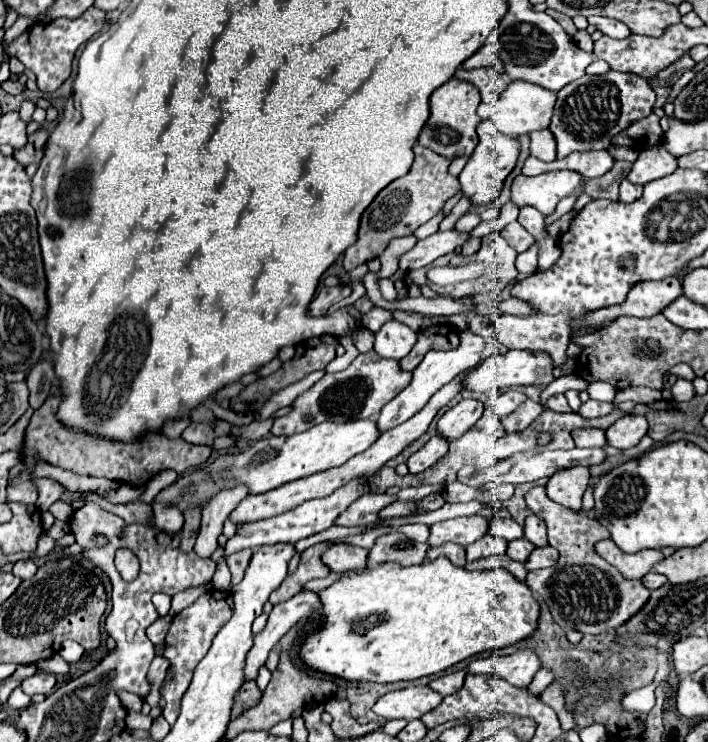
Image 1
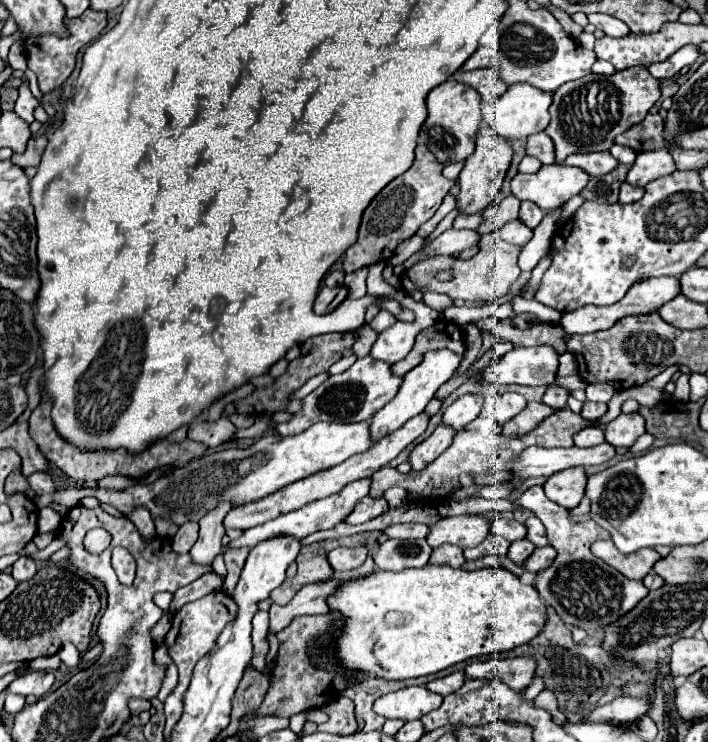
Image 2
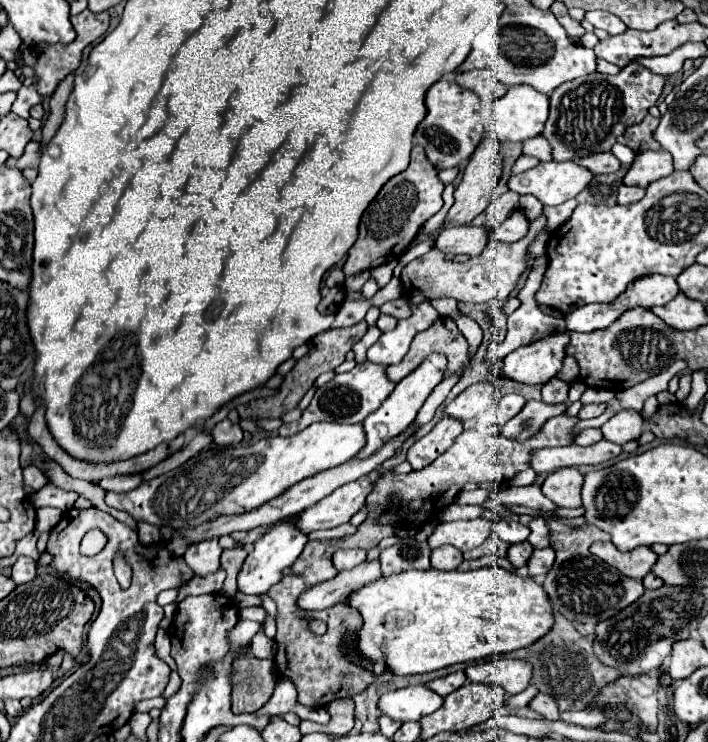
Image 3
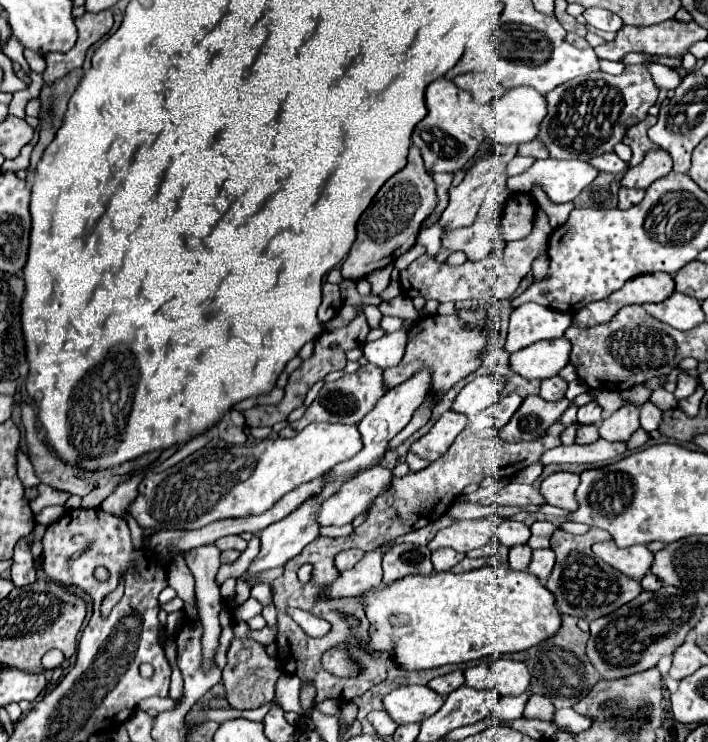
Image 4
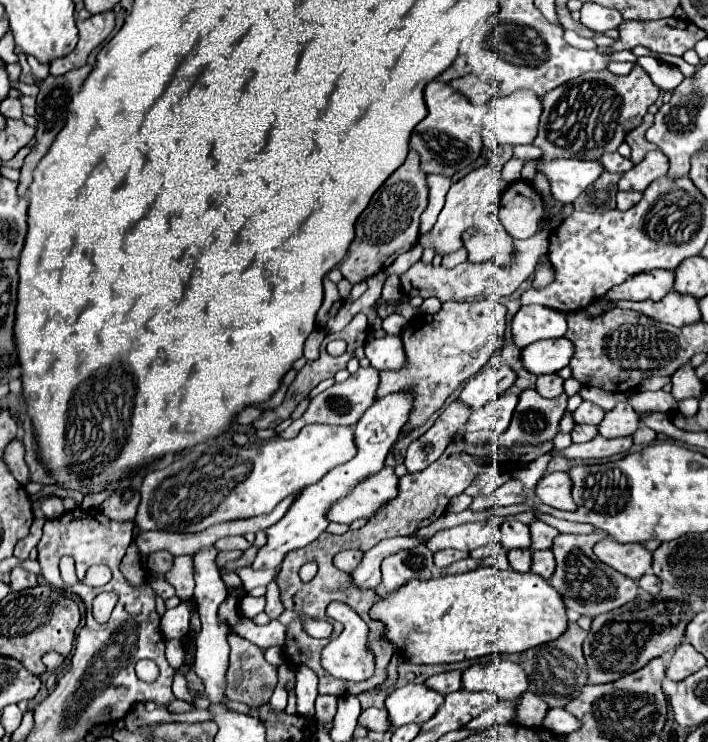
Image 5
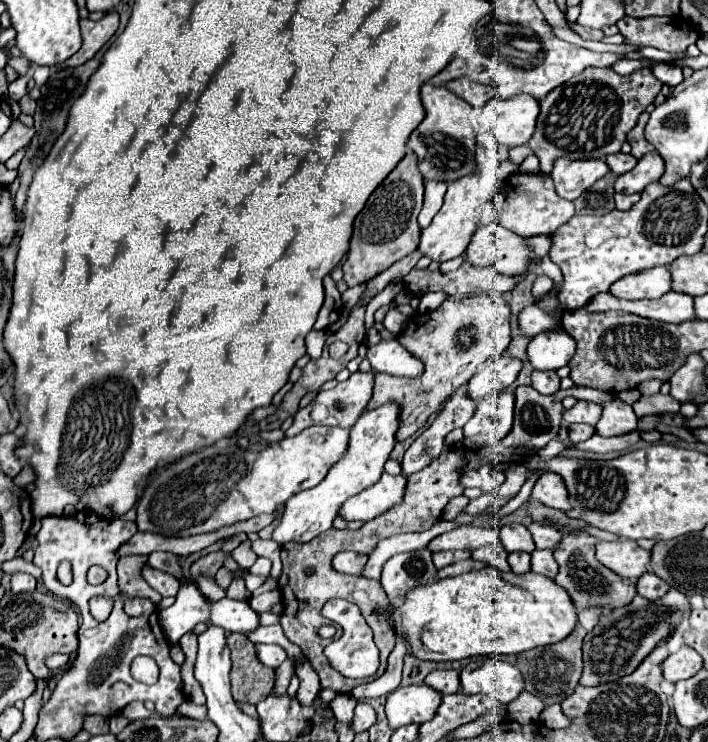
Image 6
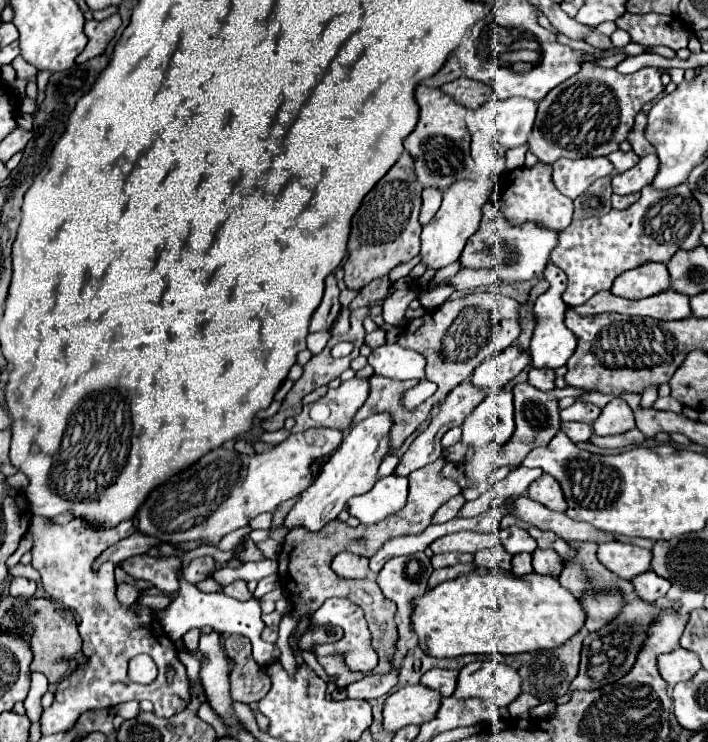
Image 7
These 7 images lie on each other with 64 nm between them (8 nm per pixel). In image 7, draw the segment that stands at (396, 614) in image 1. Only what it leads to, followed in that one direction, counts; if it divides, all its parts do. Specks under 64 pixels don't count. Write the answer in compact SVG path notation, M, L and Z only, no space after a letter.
M472 570L456 580L438 584L432 590L426 590L424 596L414 600L414 630L418 634L420 646L424 652L436 658L454 658L462 654L518 654L558 648L568 642L576 632L584 628L586 612L582 602L574 598L560 582L552 576L528 574L518 578L504 570Z

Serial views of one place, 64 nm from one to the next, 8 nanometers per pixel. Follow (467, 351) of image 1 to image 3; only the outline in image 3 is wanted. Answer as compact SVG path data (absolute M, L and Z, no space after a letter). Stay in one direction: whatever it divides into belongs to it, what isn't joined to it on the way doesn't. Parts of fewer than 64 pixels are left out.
M432 354L432 356L428 356L412 374L408 374L408 378L404 378L402 382L396 384L396 388L392 390L392 394L388 396L388 400L384 400L384 404L382 404L376 412L372 412L372 414L368 414L368 416L364 418L362 428L364 428L364 434L366 434L366 446L364 446L364 448L358 452L358 456L354 456L354 458L362 460L362 458L372 456L372 454L378 452L388 440L392 440L396 434L404 432L404 430L412 424L416 412L420 410L420 406L424 404L424 400L428 398L428 394L434 390L436 384L442 382L444 366L446 366L446 358L440 356L440 354Z

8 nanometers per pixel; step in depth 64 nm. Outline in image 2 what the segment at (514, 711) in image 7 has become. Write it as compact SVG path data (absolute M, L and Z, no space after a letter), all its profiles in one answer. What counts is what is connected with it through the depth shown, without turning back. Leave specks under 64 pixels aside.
M542 690L542 692L534 698L534 704L536 704L536 708L542 708L542 710L550 712L550 716L552 716L552 720L556 720L556 724L566 722L566 716L558 710L556 696L554 696L550 690Z

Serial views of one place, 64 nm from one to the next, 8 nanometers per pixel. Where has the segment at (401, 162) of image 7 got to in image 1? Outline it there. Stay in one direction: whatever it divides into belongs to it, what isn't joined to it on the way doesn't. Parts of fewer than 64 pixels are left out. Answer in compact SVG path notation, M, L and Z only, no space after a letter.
M414 146L416 160L410 168L410 172L394 182L390 182L368 206L368 210L362 214L360 230L358 230L358 240L344 252L344 268L346 272L354 270L356 266L370 262L372 258L378 258L390 240L398 236L408 236L414 234L418 226L428 222L444 204L450 196L454 196L460 190L458 178L448 174L448 164L450 160L444 160L444 156L438 156L436 152L424 148L424 146Z

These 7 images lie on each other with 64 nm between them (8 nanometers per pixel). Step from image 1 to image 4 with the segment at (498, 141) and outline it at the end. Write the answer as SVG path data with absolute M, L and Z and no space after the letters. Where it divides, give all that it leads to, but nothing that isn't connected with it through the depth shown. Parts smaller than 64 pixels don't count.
M492 156L478 160L464 176L464 180L450 188L450 202L442 212L438 224L444 232L452 232L462 226L470 226L476 218L480 202L486 196L486 190L494 182Z

